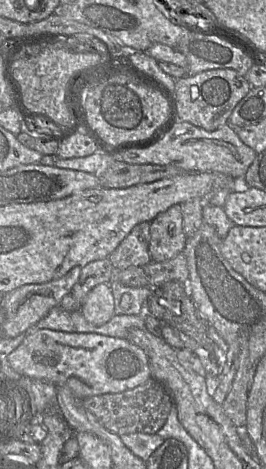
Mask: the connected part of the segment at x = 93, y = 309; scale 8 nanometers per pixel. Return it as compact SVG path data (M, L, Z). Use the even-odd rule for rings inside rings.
M108 283L95 286L86 295L80 311L84 318L95 326L106 324L115 316L115 300Z

